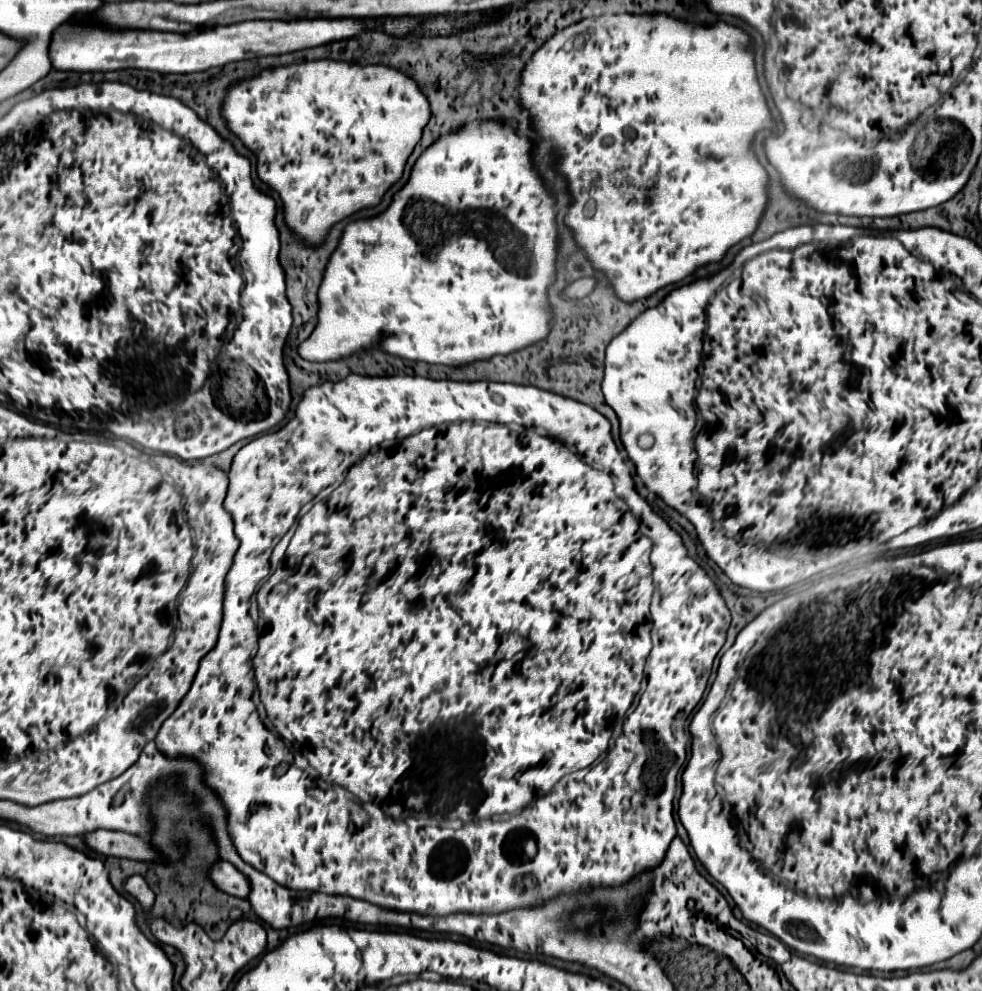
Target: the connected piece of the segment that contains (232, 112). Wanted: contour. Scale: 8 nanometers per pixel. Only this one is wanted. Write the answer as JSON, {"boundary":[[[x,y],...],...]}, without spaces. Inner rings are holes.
{"boundary":[[[328,59],[292,63],[286,67],[272,67],[272,69],[264,69],[264,73],[260,73],[256,77],[248,77],[248,81],[238,81],[236,85],[228,87],[228,93],[224,95],[224,105],[222,105],[220,113],[226,119],[226,127],[244,143],[244,147],[248,147],[256,155],[256,173],[258,173],[260,181],[264,181],[270,189],[274,189],[280,195],[282,209],[284,209],[284,223],[308,247],[324,243],[330,229],[338,221],[346,219],[366,207],[368,209],[376,207],[382,201],[384,193],[396,181],[400,181],[400,177],[404,173],[404,165],[406,165],[410,153],[414,151],[414,147],[418,145],[418,141],[422,139],[424,125],[430,121],[428,99],[424,97],[422,89],[416,85],[416,81],[412,77],[400,73],[398,69],[386,69],[386,65],[352,65],[348,61],[328,61]]]}

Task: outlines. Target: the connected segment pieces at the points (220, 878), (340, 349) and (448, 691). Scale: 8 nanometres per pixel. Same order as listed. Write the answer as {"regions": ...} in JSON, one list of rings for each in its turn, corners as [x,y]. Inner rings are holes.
{"regions":[[[[220,861],[212,867],[212,873],[210,873],[212,881],[216,883],[218,889],[226,891],[228,895],[234,895],[234,897],[240,897],[240,899],[246,899],[248,893],[250,893],[250,879],[240,873],[232,863],[228,861]]],[[[474,121],[466,127],[446,133],[428,147],[422,157],[416,161],[410,181],[394,195],[392,205],[374,219],[352,221],[346,225],[344,235],[340,239],[338,249],[332,253],[324,281],[318,291],[320,313],[318,325],[314,333],[298,345],[298,355],[306,361],[332,361],[344,355],[356,353],[360,349],[368,349],[376,345],[376,339],[382,339],[382,349],[390,355],[398,355],[410,361],[424,363],[442,363],[442,365],[466,365],[480,359],[490,359],[492,355],[508,355],[512,351],[524,349],[540,339],[544,339],[550,331],[550,307],[546,291],[556,279],[556,225],[554,225],[554,199],[548,195],[542,179],[532,167],[530,157],[532,143],[526,137],[518,137],[512,127],[502,125],[500,121]]],[[[348,375],[348,377],[346,377],[346,379],[342,379],[342,381],[336,381],[336,383],[330,383],[330,381],[326,381],[326,383],[322,383],[322,385],[316,385],[316,387],[310,387],[310,389],[306,389],[306,391],[304,391],[304,393],[302,393],[302,399],[300,399],[300,403],[298,403],[298,405],[296,405],[296,413],[294,413],[294,417],[292,417],[292,419],[290,419],[290,421],[288,421],[288,423],[286,423],[286,425],[284,425],[284,427],[282,427],[282,429],[280,429],[280,431],[276,431],[276,433],[266,433],[266,435],[260,435],[260,437],[256,437],[256,439],[252,439],[252,441],[250,441],[250,443],[246,443],[246,445],[244,445],[244,447],[242,447],[242,449],[240,449],[240,451],[238,451],[238,453],[236,453],[236,455],[234,455],[234,459],[232,459],[232,465],[230,465],[230,471],[228,471],[228,479],[230,479],[230,485],[228,485],[228,495],[226,495],[226,501],[224,501],[224,507],[226,507],[226,511],[228,511],[228,513],[230,513],[230,515],[232,515],[232,519],[234,519],[234,533],[236,533],[236,537],[238,537],[238,541],[240,541],[240,547],[238,547],[238,551],[236,551],[236,555],[234,555],[234,563],[232,563],[232,567],[230,567],[230,571],[228,571],[228,577],[226,577],[226,597],[224,597],[224,621],[222,621],[222,629],[220,629],[220,637],[218,637],[218,643],[216,643],[216,647],[214,647],[214,649],[212,649],[212,651],[210,651],[210,653],[208,653],[208,655],[204,655],[204,657],[202,657],[202,661],[200,661],[200,669],[198,669],[198,673],[196,673],[196,679],[194,679],[194,683],[192,683],[192,687],[190,687],[190,693],[188,693],[188,695],[184,695],[184,699],[182,699],[182,701],[180,701],[180,705],[178,705],[178,707],[176,707],[176,711],[174,711],[174,713],[172,713],[172,715],[170,715],[170,717],[168,717],[168,719],[166,719],[166,721],[164,721],[164,723],[162,723],[162,727],[160,727],[160,733],[158,733],[158,735],[156,735],[156,745],[158,745],[158,749],[160,749],[160,751],[162,751],[162,753],[164,753],[164,755],[166,755],[166,757],[178,757],[178,755],[186,755],[186,757],[196,757],[196,759],[198,759],[198,761],[200,761],[200,763],[202,763],[202,765],[204,765],[204,769],[206,769],[206,783],[208,783],[208,785],[210,785],[210,787],[212,787],[212,789],[216,789],[216,791],[218,791],[218,795],[220,795],[220,797],[222,797],[222,801],[224,801],[224,807],[226,807],[226,809],[228,809],[228,813],[230,813],[230,835],[232,835],[232,839],[234,839],[234,843],[236,843],[236,849],[238,849],[238,853],[240,853],[240,857],[242,857],[242,859],[244,859],[244,861],[246,861],[246,863],[250,863],[250,865],[252,865],[252,867],[256,867],[256,869],[260,869],[260,871],[262,871],[262,873],[266,873],[266,875],[268,875],[268,877],[272,877],[272,879],[274,879],[274,881],[276,881],[276,883],[280,883],[280,885],[284,885],[284,887],[290,887],[290,889],[308,889],[308,891],[320,891],[320,893],[340,893],[340,895],[350,895],[350,897],[360,897],[360,899],[362,899],[362,901],[368,901],[368,903],[374,903],[374,905],[380,905],[380,907],[386,907],[386,909],[396,909],[396,911],[416,911],[416,913],[422,913],[422,915],[440,915],[440,917],[442,917],[442,915],[450,915],[450,913],[456,913],[456,911],[466,911],[466,913],[502,913],[502,911],[508,911],[508,909],[514,909],[514,907],[524,907],[524,905],[538,905],[538,903],[542,903],[542,901],[546,901],[546,899],[550,899],[550,897],[554,897],[554,895],[558,895],[558,893],[560,893],[560,891],[566,891],[566,893],[572,893],[572,891],[578,891],[578,889],[590,889],[590,887],[596,887],[596,885],[620,885],[620,883],[624,883],[624,881],[628,881],[628,879],[630,879],[630,877],[634,877],[634,875],[636,875],[636,873],[640,873],[640,871],[644,871],[644,869],[650,869],[650,867],[656,867],[656,865],[658,865],[658,863],[660,863],[660,861],[662,861],[662,859],[664,859],[664,853],[666,853],[666,851],[668,851],[668,845],[670,845],[670,841],[672,841],[672,839],[674,839],[674,837],[676,837],[676,825],[674,825],[674,815],[672,815],[672,799],[674,799],[674,791],[676,791],[676,775],[678,775],[678,771],[680,771],[680,767],[682,767],[682,765],[684,765],[684,761],[686,761],[686,735],[684,735],[684,725],[686,725],[686,719],[688,719],[688,717],[678,717],[678,713],[684,713],[684,715],[690,715],[690,713],[692,713],[692,709],[694,709],[694,707],[696,707],[696,705],[698,705],[698,701],[700,701],[700,699],[702,699],[702,693],[704,693],[704,689],[706,689],[706,685],[708,685],[708,679],[710,679],[710,671],[712,671],[712,663],[714,663],[714,657],[716,657],[716,655],[718,655],[718,651],[720,651],[720,649],[722,649],[722,645],[724,645],[724,641],[726,641],[726,631],[728,631],[728,627],[730,627],[730,624],[731,624],[731,620],[732,620],[732,618],[731,618],[731,614],[730,614],[730,611],[728,611],[728,607],[726,607],[726,603],[724,603],[724,599],[722,599],[722,595],[720,595],[720,591],[718,591],[718,587],[716,587],[716,585],[714,585],[714,581],[712,581],[712,579],[710,579],[710,577],[708,577],[708,575],[706,575],[706,571],[704,571],[704,569],[700,569],[700,567],[698,567],[698,565],[694,565],[694,569],[692,569],[692,559],[690,559],[690,557],[688,557],[688,551],[686,551],[686,547],[684,547],[684,543],[682,543],[682,537],[680,537],[680,535],[678,535],[678,533],[676,533],[676,531],[674,531],[674,529],[672,529],[672,527],[670,527],[670,525],[668,525],[668,523],[666,523],[666,520],[665,520],[665,519],[663,519],[663,518],[662,518],[662,517],[661,517],[661,516],[660,516],[660,515],[658,515],[658,514],[657,514],[657,513],[656,513],[656,512],[655,512],[655,511],[654,511],[654,510],[653,510],[653,509],[652,509],[652,507],[651,507],[651,506],[650,506],[650,504],[649,504],[649,503],[648,503],[648,502],[647,502],[647,501],[646,501],[646,500],[645,500],[645,499],[644,499],[644,498],[643,498],[643,497],[641,497],[641,496],[640,496],[640,494],[639,494],[639,493],[638,493],[638,492],[637,492],[637,490],[636,490],[636,487],[635,487],[635,485],[634,485],[634,481],[633,481],[633,479],[632,479],[632,475],[630,475],[630,471],[629,471],[629,469],[628,469],[628,466],[627,466],[627,464],[626,464],[626,462],[625,462],[625,460],[624,460],[624,459],[622,459],[622,458],[623,458],[623,457],[622,457],[622,455],[621,455],[621,453],[620,453],[620,452],[619,452],[619,450],[618,450],[618,448],[617,448],[617,446],[616,446],[616,445],[614,445],[614,439],[612,439],[612,433],[610,433],[610,421],[608,421],[608,419],[606,419],[606,417],[604,417],[604,415],[602,415],[602,413],[598,413],[598,411],[596,411],[596,409],[592,409],[592,407],[588,407],[588,405],[584,405],[584,403],[580,403],[580,401],[574,401],[574,399],[568,399],[568,397],[562,397],[562,395],[558,395],[558,393],[550,393],[550,391],[544,391],[544,389],[536,389],[536,387],[532,387],[532,385],[514,385],[514,383],[492,383],[492,381],[472,381],[472,383],[466,383],[466,381],[434,381],[434,379],[426,379],[426,377],[418,377],[418,375],[390,375],[390,377],[362,377],[362,375]],[[330,485],[338,485],[338,487],[336,487],[336,489],[334,489],[334,491],[332,491],[332,493],[330,493],[330,495],[328,495],[328,497],[326,497],[326,499],[320,499],[320,501],[316,501],[316,503],[314,503],[314,507],[312,507],[312,509],[310,509],[310,511],[308,511],[308,519],[306,519],[306,523],[304,523],[304,515],[302,515],[302,519],[300,519],[300,521],[298,521],[298,529],[296,529],[296,533],[294,533],[294,537],[292,537],[292,541],[290,541],[290,545],[288,545],[288,549],[286,549],[286,557],[284,557],[284,561],[282,561],[282,565],[280,565],[280,567],[278,567],[278,569],[276,569],[276,573],[274,573],[274,575],[272,575],[272,577],[270,577],[270,579],[268,579],[268,581],[266,581],[266,583],[264,583],[264,585],[262,585],[262,587],[260,587],[260,591],[258,591],[258,593],[256,593],[256,599],[258,599],[258,611],[260,611],[260,615],[258,615],[258,629],[260,629],[260,637],[258,637],[258,653],[256,653],[256,655],[255,655],[255,657],[254,657],[254,658],[253,658],[253,659],[252,659],[252,651],[254,651],[254,647],[256,647],[256,625],[254,625],[254,621],[252,621],[252,617],[250,617],[250,613],[248,613],[248,609],[250,609],[250,597],[252,597],[252,595],[254,595],[254,591],[256,591],[256,585],[258,585],[258,583],[260,583],[260,579],[262,579],[262,577],[266,577],[266,573],[268,573],[268,571],[270,571],[270,553],[272,553],[272,549],[274,549],[274,547],[276,547],[276,543],[278,543],[278,541],[280,541],[280,539],[282,539],[282,535],[284,535],[284,533],[286,533],[286,531],[288,531],[288,529],[290,529],[290,527],[292,527],[292,523],[294,523],[294,519],[296,519],[296,515],[298,515],[298,511],[300,511],[300,509],[302,509],[302,505],[304,505],[304,503],[308,503],[308,501],[312,501],[312,499],[314,499],[314,497],[316,497],[316,495],[318,495],[318,493],[320,493],[320,491],[322,491],[322,489],[324,489],[324,487],[330,487]],[[637,507],[640,507],[640,511],[642,511],[642,512],[641,512],[641,513],[640,513],[640,515],[639,515],[639,517],[638,517],[638,518],[637,518],[637,520],[638,520],[638,521],[636,521],[636,515],[635,515],[635,517],[634,517],[634,515],[632,515],[632,512],[634,512],[634,511],[633,511],[633,509],[636,509],[636,508],[637,508]],[[644,673],[646,673],[646,679],[648,679],[648,681],[646,681],[646,691],[644,691],[644,693],[642,693],[642,697],[640,697],[640,701],[638,701],[638,707],[636,707],[636,711],[634,711],[634,713],[630,713],[630,715],[628,715],[628,717],[626,717],[626,721],[624,721],[624,729],[622,729],[622,735],[620,735],[620,737],[618,737],[618,739],[616,739],[616,741],[614,741],[614,747],[612,747],[612,749],[608,749],[608,743],[610,743],[610,735],[612,735],[612,723],[614,723],[614,721],[616,721],[616,719],[618,719],[618,721],[620,721],[620,717],[624,717],[624,715],[626,715],[626,711],[628,711],[628,707],[630,707],[630,705],[632,705],[632,699],[634,699],[634,695],[636,695],[636,693],[638,693],[638,689],[640,689],[640,681],[642,681],[642,677],[644,677]],[[256,685],[257,685],[257,689],[258,689],[258,690],[259,690],[259,692],[260,692],[260,697],[262,697],[262,703],[264,703],[264,707],[266,707],[266,713],[268,713],[268,717],[270,717],[270,719],[272,719],[272,723],[274,723],[274,727],[276,727],[276,731],[278,731],[278,733],[280,733],[280,735],[278,735],[278,733],[276,733],[276,731],[270,731],[270,729],[266,729],[266,727],[264,727],[264,723],[262,723],[262,721],[260,721],[260,715],[258,715],[258,709],[256,709],[256,705],[254,705],[254,701],[252,701],[252,695],[254,695],[254,687],[256,687]],[[282,737],[284,737],[284,741],[288,741],[288,745],[292,745],[292,749],[294,749],[294,751],[298,751],[298,753],[302,753],[302,755],[306,755],[306,759],[308,759],[308,761],[310,761],[310,765],[312,765],[312,767],[314,767],[314,769],[316,769],[316,771],[318,771],[318,773],[320,773],[320,777],[322,777],[322,779],[324,779],[324,781],[318,781],[318,779],[312,779],[312,777],[308,777],[308,775],[306,775],[306,773],[304,773],[304,771],[302,771],[302,769],[298,769],[298,767],[296,767],[296,765],[294,765],[294,753],[292,753],[292,751],[290,751],[290,749],[288,749],[288,747],[286,747],[286,745],[284,745],[284,741],[282,741]],[[420,763],[424,763],[424,765],[438,765],[438,767],[440,767],[440,769],[444,769],[444,771],[446,771],[446,773],[444,773],[444,785],[442,785],[442,777],[440,777],[440,779],[436,779],[436,783],[434,783],[434,781],[428,781],[428,779],[424,779],[424,777],[418,777],[418,775],[416,775],[416,773],[418,773],[418,765],[420,765]],[[430,789],[446,789],[446,791],[450,791],[450,797],[460,797],[460,799],[466,799],[466,801],[470,801],[470,803],[472,803],[472,807],[474,807],[474,811],[476,811],[476,813],[478,813],[478,811],[492,811],[492,815],[496,815],[496,817],[494,817],[494,819],[490,819],[490,817],[486,817],[486,819],[478,819],[478,817],[476,817],[476,819],[474,819],[474,821],[470,821],[470,823],[464,823],[464,825],[462,825],[462,827],[460,827],[460,829],[444,829],[444,827],[418,827],[418,829],[410,829],[410,827],[408,827],[408,825],[406,825],[406,817],[416,817],[416,815],[418,815],[418,813],[420,813],[420,811],[424,811],[424,809],[426,809],[426,807],[422,807],[422,803],[424,803],[424,801],[428,801],[428,791],[430,791]],[[362,801],[372,801],[372,803],[376,803],[376,805],[378,805],[378,807],[382,807],[382,811],[384,811],[384,815],[386,815],[386,817],[384,817],[384,821],[372,821],[372,807],[370,807],[370,805],[372,805],[372,803],[366,803],[366,805],[364,805],[364,803],[362,803]],[[502,813],[510,813],[510,815],[512,815],[512,813],[514,813],[514,815],[512,815],[512,817],[510,817],[510,819],[508,819],[508,821],[506,821],[506,819],[500,819],[500,815],[502,815]],[[526,835],[528,835],[528,837],[534,837],[534,841],[536,841],[536,847],[538,847],[538,851],[536,851],[536,855],[534,855],[534,857],[528,857],[528,855],[526,855]]]]}

